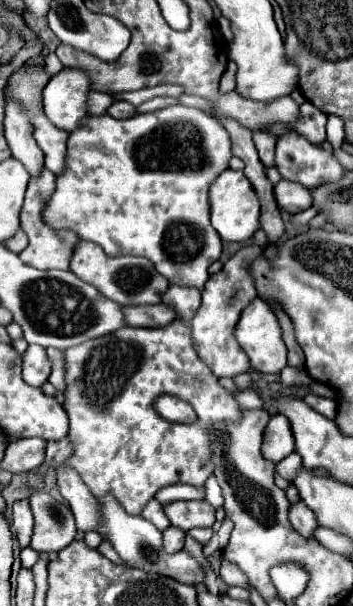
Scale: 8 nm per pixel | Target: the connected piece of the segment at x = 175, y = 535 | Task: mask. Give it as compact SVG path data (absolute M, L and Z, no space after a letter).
M169 526L169 528L163 532L163 546L165 546L165 552L169 552L169 554L179 552L179 550L183 548L183 538L185 538L185 532L181 532L179 528Z

